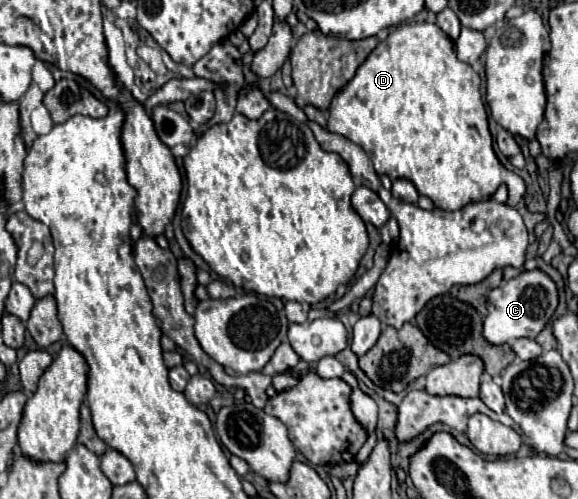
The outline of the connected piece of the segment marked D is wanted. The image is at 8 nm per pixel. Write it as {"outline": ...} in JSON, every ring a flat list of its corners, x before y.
{"outline":[[404,23,400,25,398,29,394,29,384,41,378,43,378,47,366,57,366,61,358,67,354,79,332,99,332,105,330,105,330,119,328,119,328,131,330,133,338,133,346,139,350,139,352,143,360,145,366,155,372,159,374,163,374,169,378,175,388,175,390,179,408,179,414,183,414,187,418,189,420,195,426,195,434,201,434,207,438,209,444,209,444,211,458,211,462,209,464,205,468,203,474,203,474,201,482,201,486,199,490,193,494,193,500,185,506,185,508,187,508,203,512,207,516,207,516,203,521,201,526,191,526,183,520,175,516,175,514,171,506,169,496,153,494,153,494,147,492,147,492,135,490,135,490,129,488,129,488,115,486,115,486,107,482,103,481,78,478,77,478,73,468,65,468,63,462,63,456,55,454,55,454,43,452,39,436,25,436,23]]}

